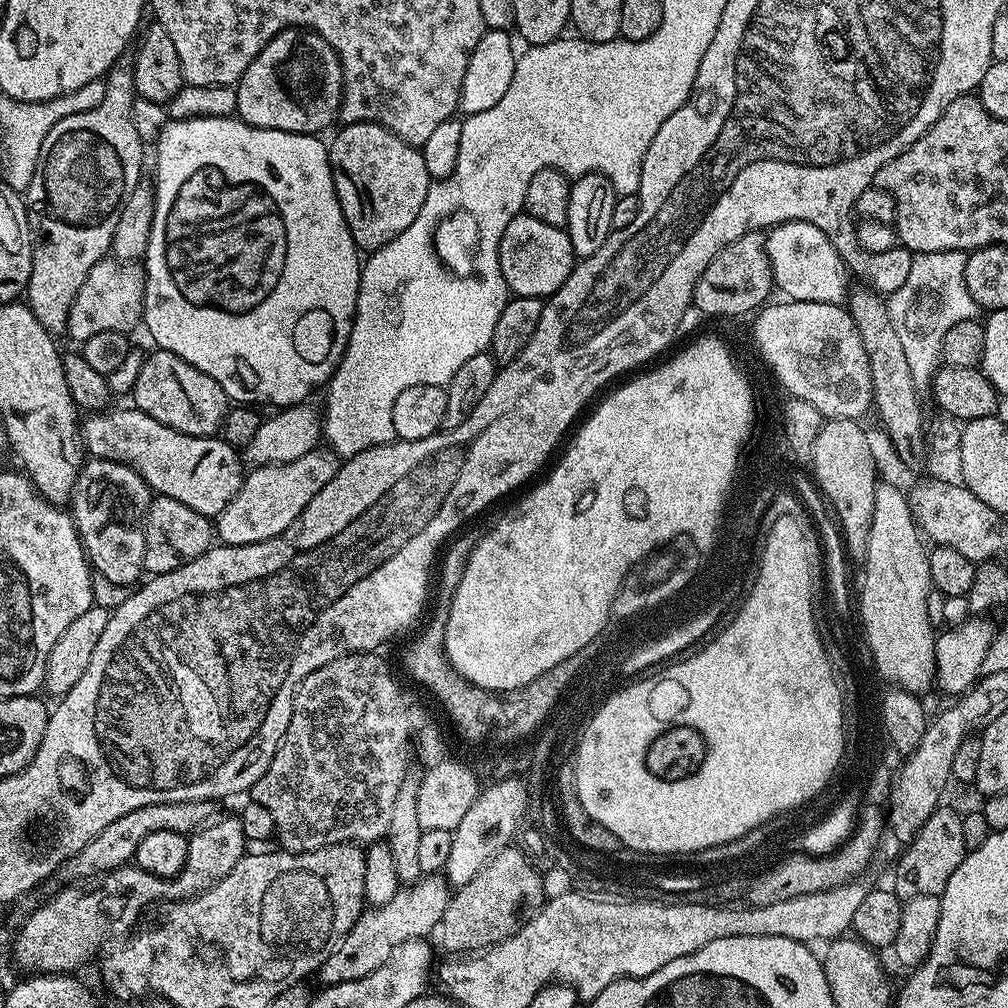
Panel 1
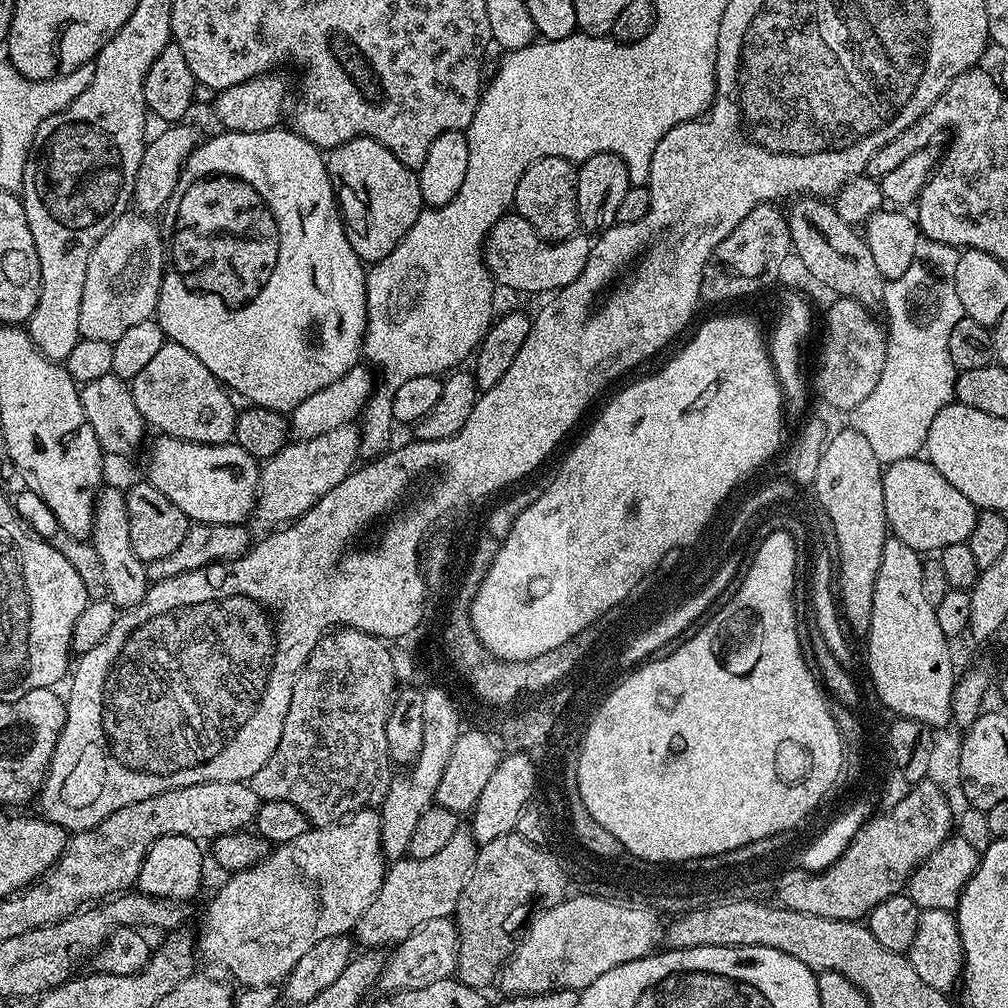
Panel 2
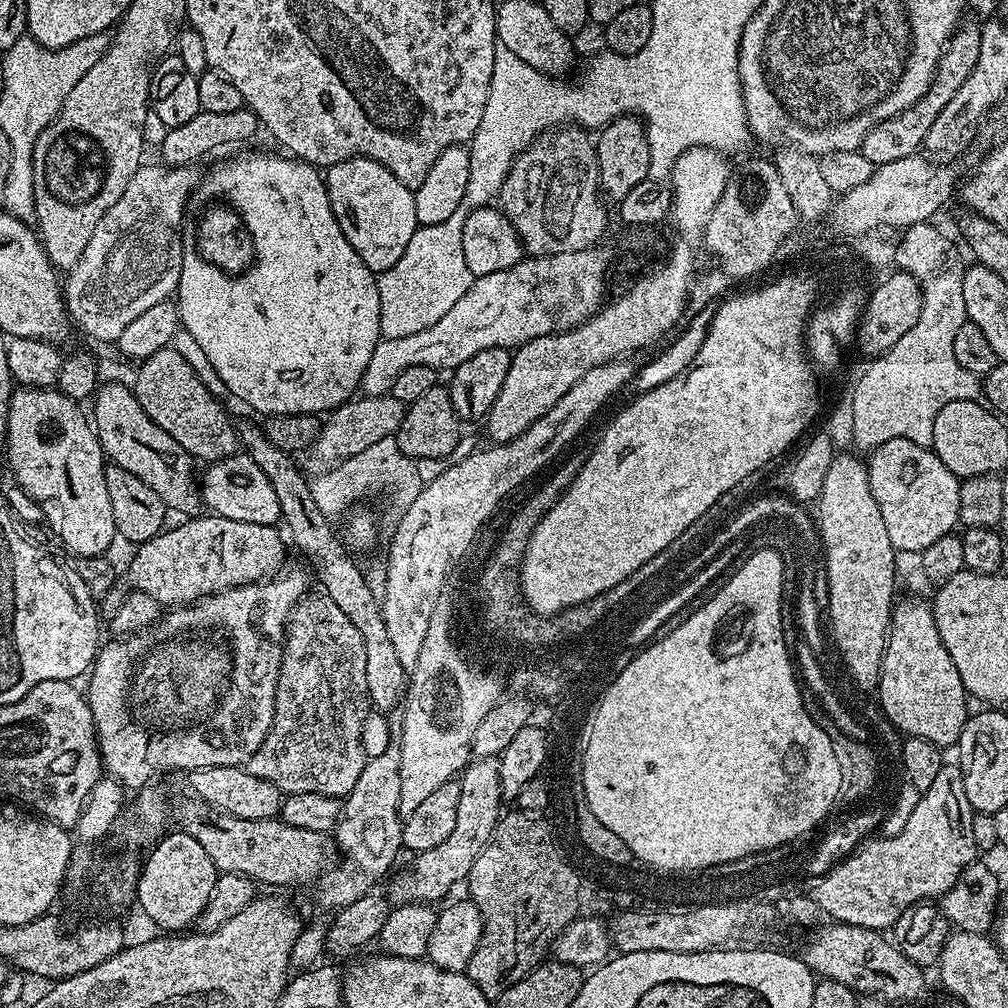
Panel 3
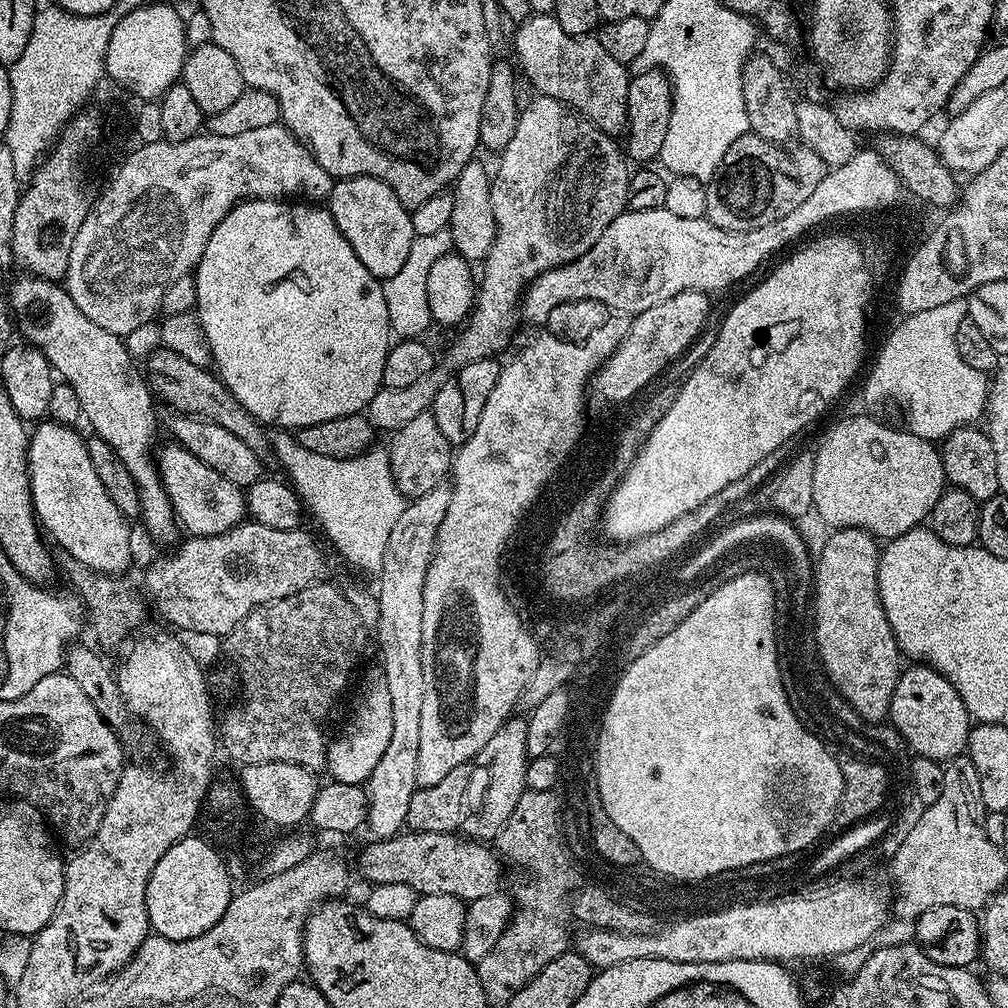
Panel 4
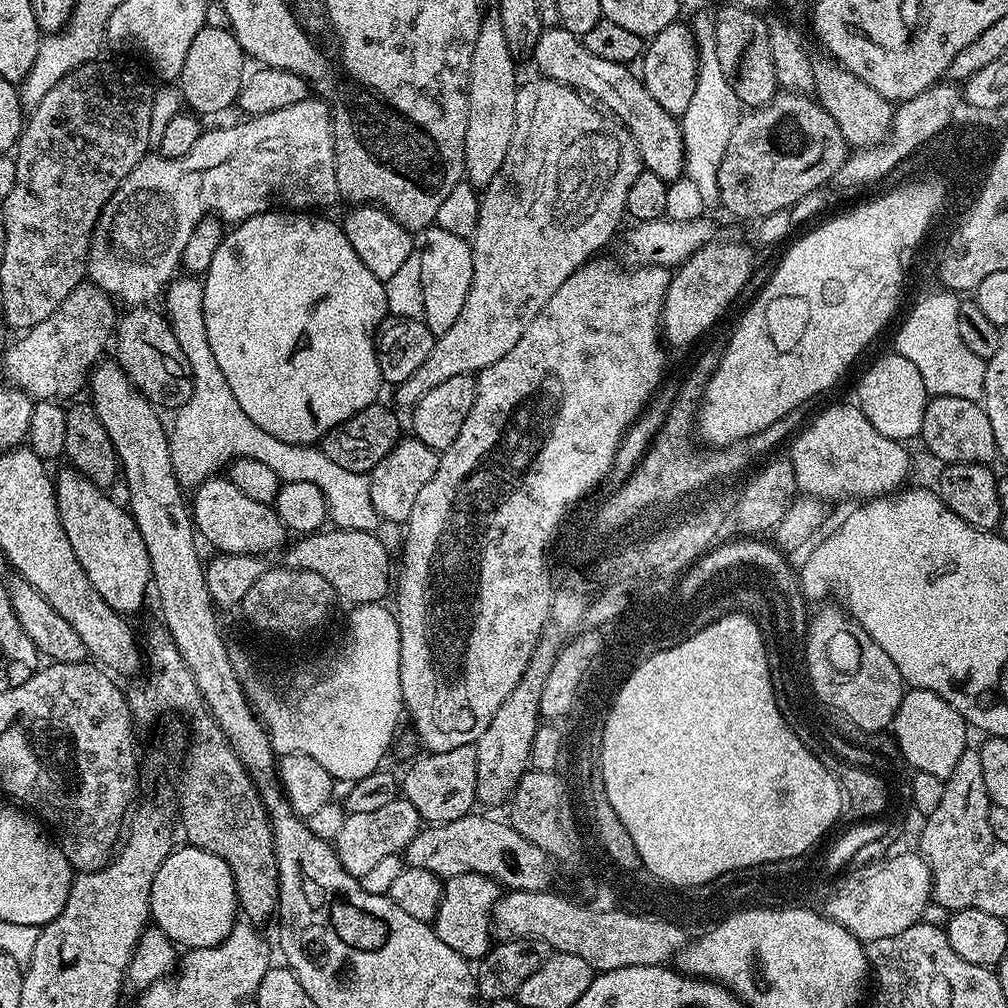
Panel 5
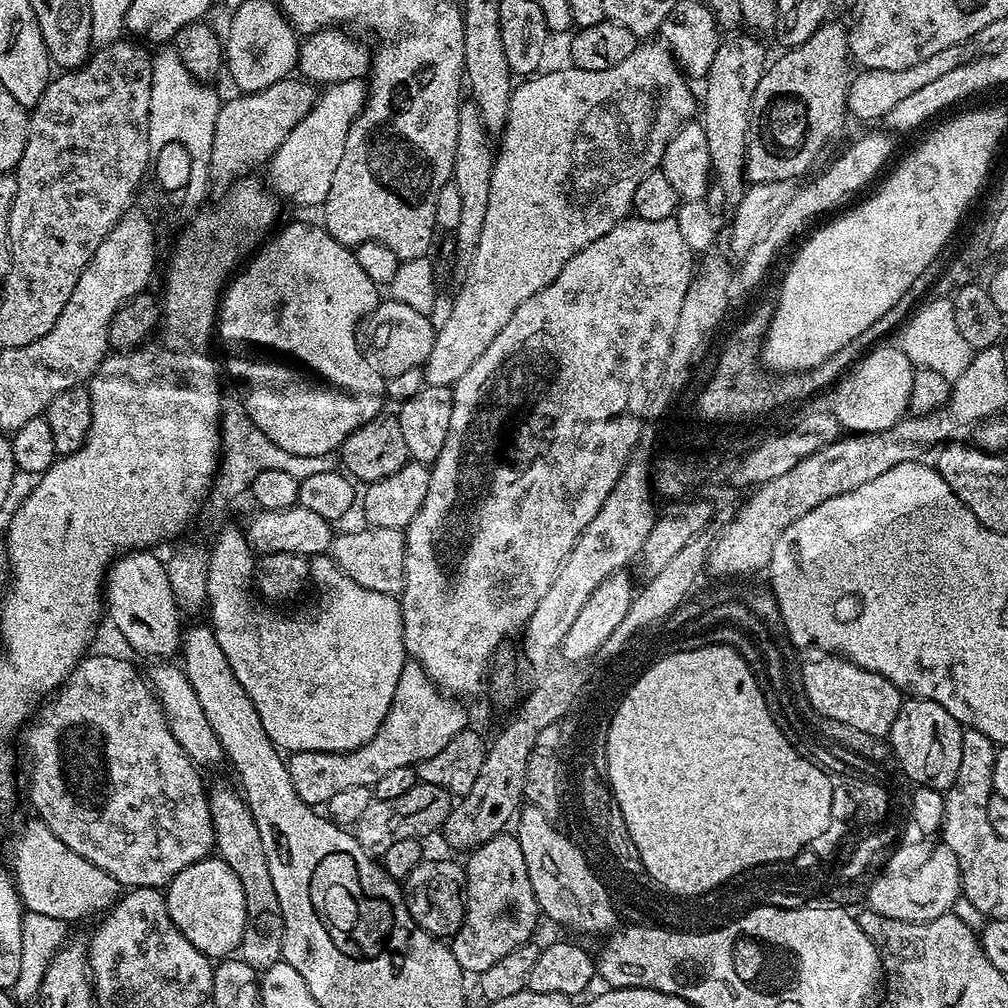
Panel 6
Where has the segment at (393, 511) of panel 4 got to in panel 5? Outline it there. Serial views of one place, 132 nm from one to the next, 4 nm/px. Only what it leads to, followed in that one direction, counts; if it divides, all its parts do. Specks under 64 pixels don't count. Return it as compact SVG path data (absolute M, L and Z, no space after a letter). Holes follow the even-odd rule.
M177 277L165 289L165 298L165 315L174 336L176 336L176 341L180 345L180 349L186 356L193 376L193 392L185 404L175 409L173 415L175 418L172 424L170 422L168 430L171 465L174 467L174 474L181 488L186 492L195 491L205 481L221 473L235 459L242 457L254 458L255 461L264 462L270 466L274 470L274 474L278 474L283 483L304 481L313 482L314 485L317 485L328 502L329 517L337 527L375 531L380 524L380 519L370 499L369 480L365 473L343 469L342 466L331 461L315 445L283 442L280 438L268 434L266 430L262 430L260 426L255 425L247 417L246 410L242 409L242 406L238 406L238 398L234 397L234 392L227 385L226 378L223 377L222 370L219 369L218 362L214 359L214 352L210 348L210 342L206 335L203 283L195 277Z

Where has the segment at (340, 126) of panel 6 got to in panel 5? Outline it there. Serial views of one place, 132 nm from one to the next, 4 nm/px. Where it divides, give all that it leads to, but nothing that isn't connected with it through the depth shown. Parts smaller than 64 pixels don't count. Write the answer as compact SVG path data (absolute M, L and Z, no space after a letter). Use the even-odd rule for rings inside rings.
M309 98L302 102L294 102L294 106L285 106L282 110L274 110L265 116L254 116L243 121L245 124L232 124L229 128L212 128L201 131L198 142L182 158L166 158L159 154L149 154L126 174L126 178L114 190L114 194L106 202L102 214L92 231L92 241L88 247L88 263L86 265L86 276L91 283L100 288L113 301L124 306L148 306L153 303L152 299L158 297L165 291L173 281L180 268L182 250L186 250L186 242L190 242L190 234L202 222L202 218L209 214L220 217L221 221L235 226L242 220L248 220L251 216L257 216L263 212L273 210L328 210L335 200L338 200L340 191L336 181L336 139L332 129L332 110L319 98Z

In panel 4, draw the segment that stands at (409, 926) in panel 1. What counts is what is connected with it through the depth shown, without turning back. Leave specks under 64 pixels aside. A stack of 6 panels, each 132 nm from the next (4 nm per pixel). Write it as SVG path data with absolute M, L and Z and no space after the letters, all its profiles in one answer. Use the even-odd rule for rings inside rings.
M509 718L477 754L471 765L470 782L466 786L464 816L460 819L465 837L492 842L504 832L510 814L514 814L514 806L518 806L518 798L522 798L526 790L526 772L530 761L526 750L527 729L527 719Z

